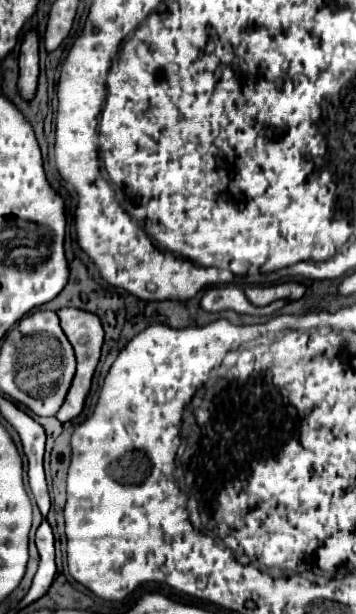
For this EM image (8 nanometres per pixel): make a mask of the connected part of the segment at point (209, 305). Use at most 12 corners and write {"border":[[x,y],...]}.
{"border":[[238,286],[204,290],[202,308],[208,312],[272,316],[288,300],[252,306]]}

